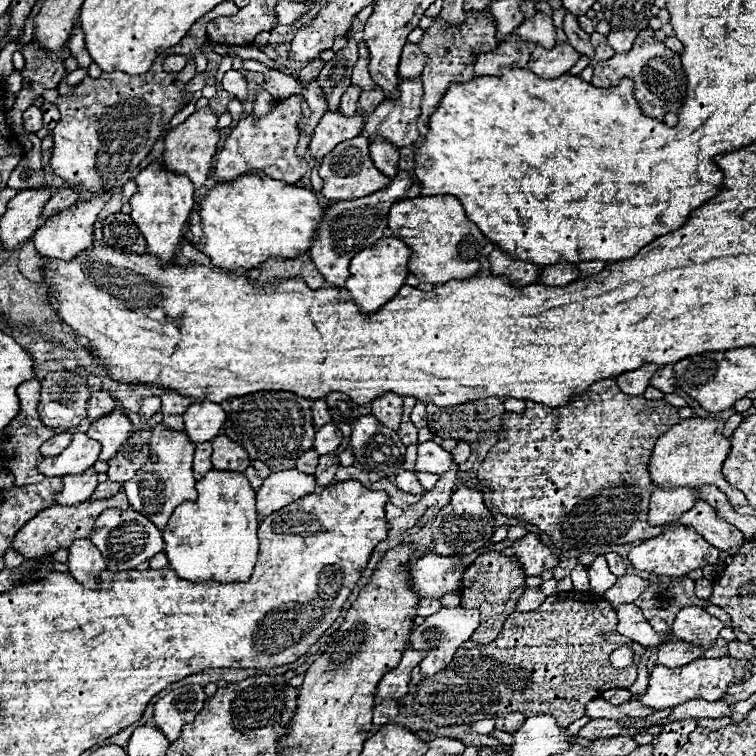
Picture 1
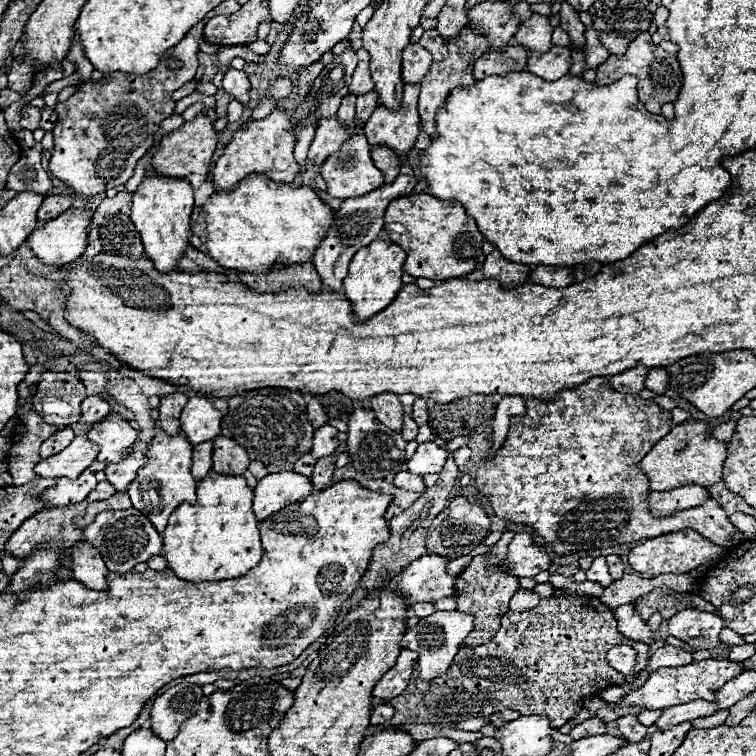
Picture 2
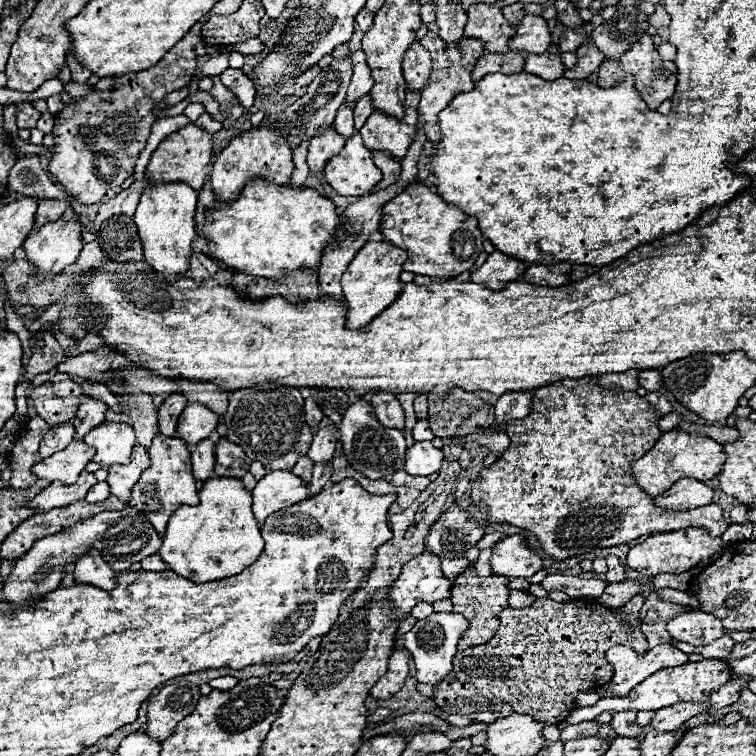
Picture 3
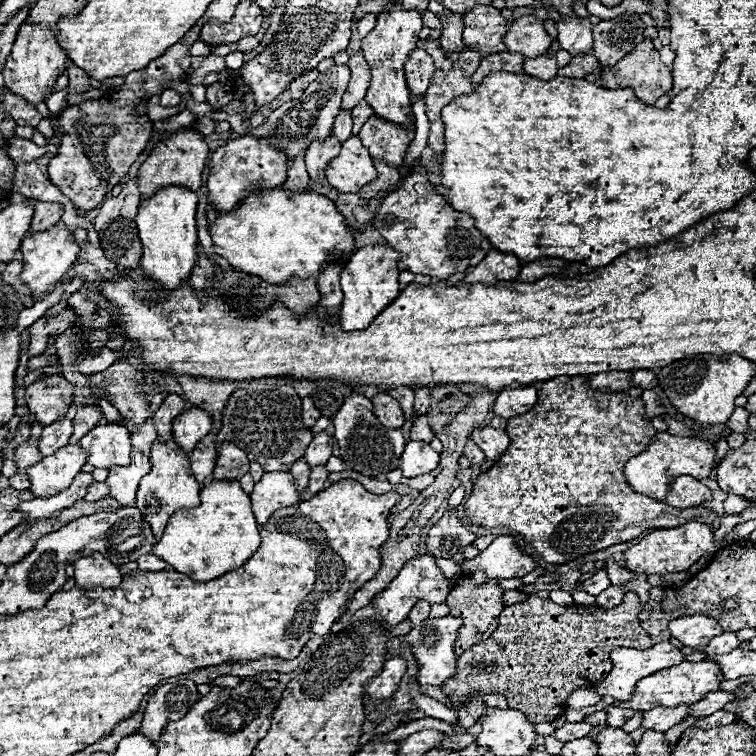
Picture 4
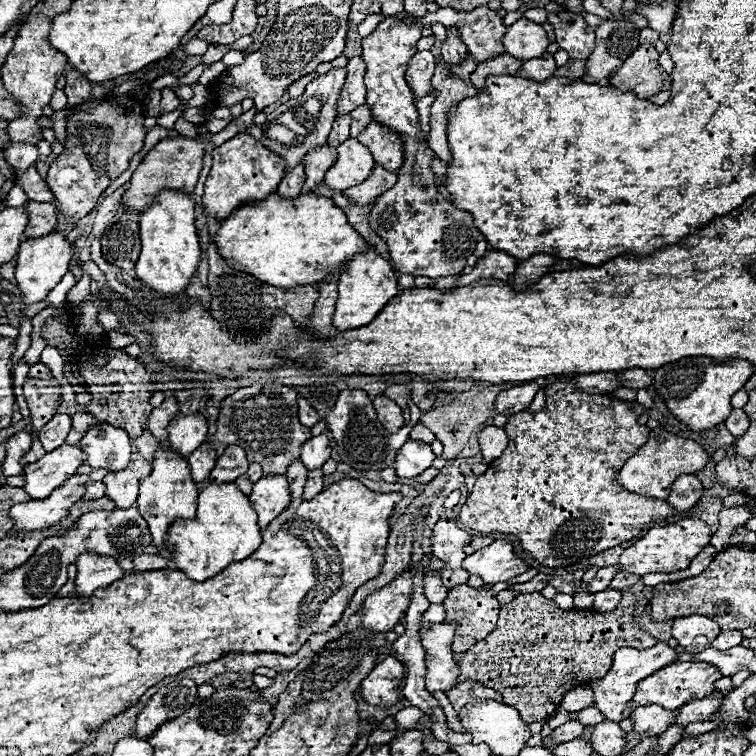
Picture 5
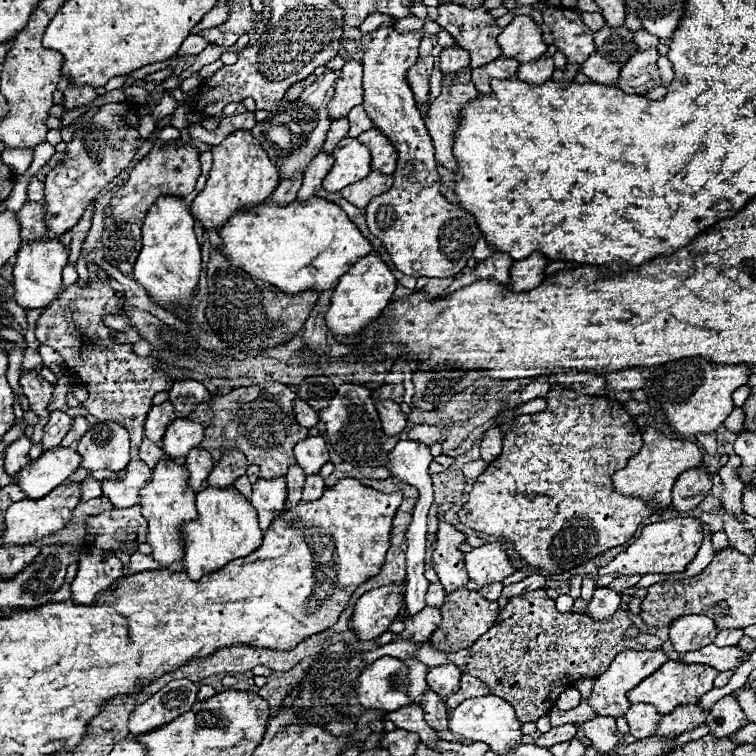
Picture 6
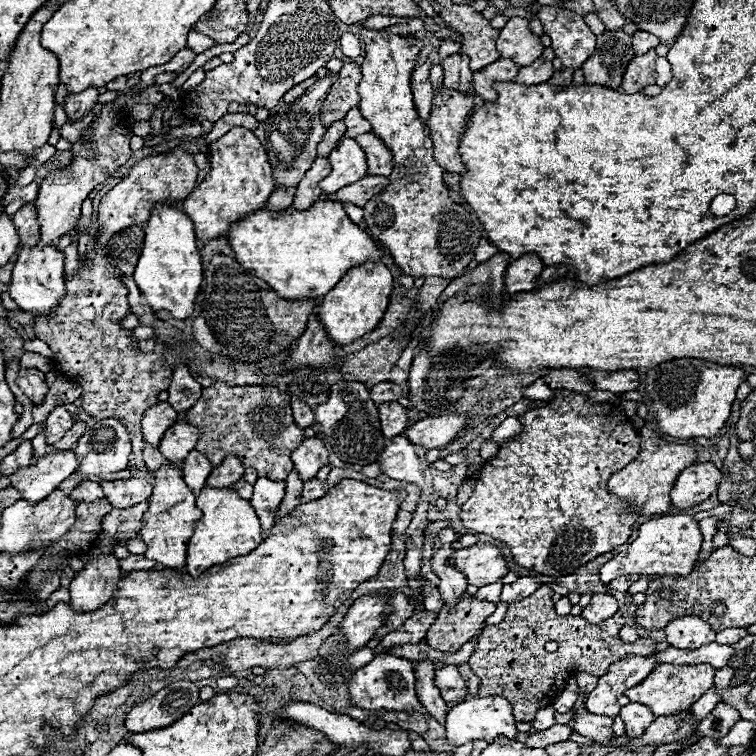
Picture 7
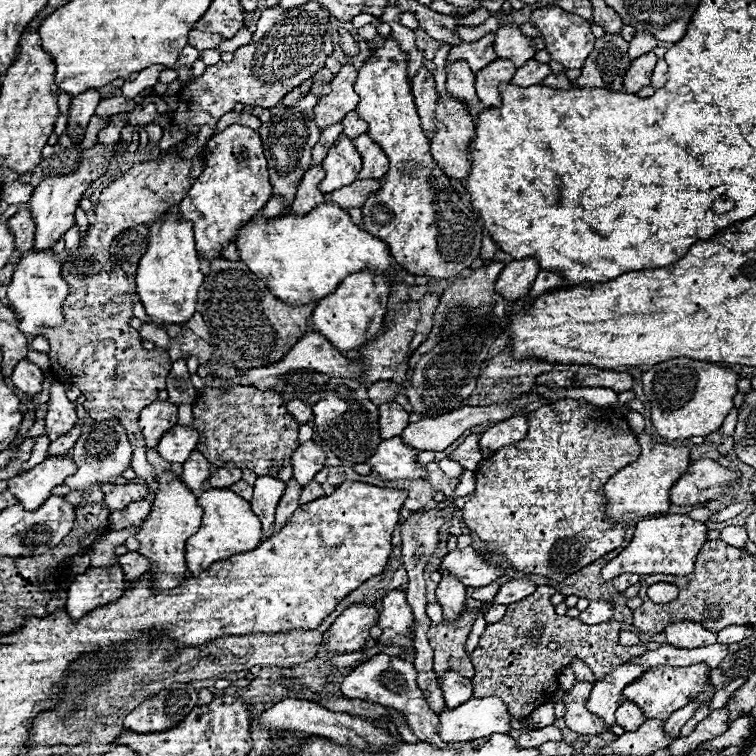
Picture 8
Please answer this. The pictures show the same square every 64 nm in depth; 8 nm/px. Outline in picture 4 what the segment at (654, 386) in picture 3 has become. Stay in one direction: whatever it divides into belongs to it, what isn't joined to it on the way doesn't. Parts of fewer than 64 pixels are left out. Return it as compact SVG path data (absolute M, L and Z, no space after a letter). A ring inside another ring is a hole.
M636 370L634 372L634 386L642 390L652 390L656 386L656 374L652 370Z

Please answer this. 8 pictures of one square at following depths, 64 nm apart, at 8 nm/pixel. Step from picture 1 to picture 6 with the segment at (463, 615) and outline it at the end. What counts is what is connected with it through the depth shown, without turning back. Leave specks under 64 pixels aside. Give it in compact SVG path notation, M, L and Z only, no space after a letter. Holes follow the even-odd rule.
M448 662L448 664L442 664L442 666L430 666L426 682L428 682L430 690L438 692L440 696L448 696L458 688L460 676L462 676L460 668L452 662Z

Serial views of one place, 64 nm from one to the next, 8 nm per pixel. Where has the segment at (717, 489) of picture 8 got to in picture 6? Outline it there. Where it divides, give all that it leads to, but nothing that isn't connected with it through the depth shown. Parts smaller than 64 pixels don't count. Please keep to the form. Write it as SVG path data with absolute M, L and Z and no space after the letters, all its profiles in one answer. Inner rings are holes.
M688 470L680 474L672 488L672 506L678 512L696 508L706 498L710 486L712 486L710 474L704 474L700 470Z

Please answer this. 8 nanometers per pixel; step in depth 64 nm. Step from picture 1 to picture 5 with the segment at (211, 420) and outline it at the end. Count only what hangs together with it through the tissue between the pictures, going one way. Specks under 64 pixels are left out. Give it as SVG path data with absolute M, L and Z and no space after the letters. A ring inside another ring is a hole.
M202 414L176 416L168 426L168 442L170 448L188 456L194 452L208 434L208 422Z

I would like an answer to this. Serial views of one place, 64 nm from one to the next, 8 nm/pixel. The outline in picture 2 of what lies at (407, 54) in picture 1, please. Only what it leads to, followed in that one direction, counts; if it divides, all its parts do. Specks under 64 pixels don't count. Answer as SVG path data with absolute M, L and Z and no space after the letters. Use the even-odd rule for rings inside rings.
M408 44L402 52L402 80L418 84L432 64L432 56L420 44Z

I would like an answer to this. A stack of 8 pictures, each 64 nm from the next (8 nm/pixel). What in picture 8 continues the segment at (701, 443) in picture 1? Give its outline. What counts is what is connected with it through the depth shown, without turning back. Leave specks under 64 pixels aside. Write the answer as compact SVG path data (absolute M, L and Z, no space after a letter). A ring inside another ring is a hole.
M646 432L638 436L638 442L642 446L642 454L636 462L628 464L626 468L618 470L614 476L604 486L604 496L608 500L608 516L616 522L628 522L628 520L638 520L646 516L656 516L656 514L666 514L670 508L668 492L684 474L684 470L690 466L690 448L686 446L670 446L670 444L660 444L654 442L654 438Z

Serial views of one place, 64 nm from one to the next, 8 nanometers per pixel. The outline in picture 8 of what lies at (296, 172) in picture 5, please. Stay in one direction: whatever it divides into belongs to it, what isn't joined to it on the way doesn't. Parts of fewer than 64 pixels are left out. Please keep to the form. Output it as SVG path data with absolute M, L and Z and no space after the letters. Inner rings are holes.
M272 196L270 202L264 206L262 214L268 216L268 218L272 218L272 216L280 216L280 214L286 210L286 204L284 204L282 200L284 200L284 198L280 198L280 196Z

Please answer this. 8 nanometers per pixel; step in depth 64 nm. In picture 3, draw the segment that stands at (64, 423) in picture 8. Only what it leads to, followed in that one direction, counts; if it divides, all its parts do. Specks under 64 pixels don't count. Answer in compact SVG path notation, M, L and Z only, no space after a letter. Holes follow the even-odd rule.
M70 422L62 424L62 426L54 426L40 442L40 456L48 458L60 450L64 450L74 438L74 428Z

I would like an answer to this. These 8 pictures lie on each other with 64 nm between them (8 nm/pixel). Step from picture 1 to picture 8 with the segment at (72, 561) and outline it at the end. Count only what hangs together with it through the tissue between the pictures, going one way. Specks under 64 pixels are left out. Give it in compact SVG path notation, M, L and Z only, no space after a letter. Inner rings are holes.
M112 562L108 568L88 568L70 584L66 610L74 620L78 620L100 606L116 602L124 588L124 572L118 562Z

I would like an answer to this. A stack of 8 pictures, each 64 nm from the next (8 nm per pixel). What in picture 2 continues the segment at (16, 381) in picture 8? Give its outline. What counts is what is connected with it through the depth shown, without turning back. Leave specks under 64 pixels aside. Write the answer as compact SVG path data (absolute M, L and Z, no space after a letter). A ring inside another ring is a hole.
M50 372L50 376L52 382L48 382L44 390L38 388L36 396L32 398L34 410L44 418L46 424L58 428L80 422L80 404L86 398L86 388L82 380L72 372Z

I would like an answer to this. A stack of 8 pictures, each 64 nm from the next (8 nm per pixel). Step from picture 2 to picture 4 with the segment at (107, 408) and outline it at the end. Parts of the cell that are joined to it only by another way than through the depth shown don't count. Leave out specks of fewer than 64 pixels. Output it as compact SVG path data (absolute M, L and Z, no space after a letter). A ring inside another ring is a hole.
M96 404L80 406L78 412L76 412L76 418L74 418L74 430L76 430L76 434L72 434L70 442L80 442L80 438L84 434L88 434L94 426L98 426L100 420L102 420L100 406L96 406Z

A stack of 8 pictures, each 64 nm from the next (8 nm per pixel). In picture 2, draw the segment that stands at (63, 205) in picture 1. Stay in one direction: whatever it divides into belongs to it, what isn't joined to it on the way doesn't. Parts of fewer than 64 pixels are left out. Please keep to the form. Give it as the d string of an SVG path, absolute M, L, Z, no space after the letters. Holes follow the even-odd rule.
M56 194L56 196L48 196L40 210L38 210L38 222L48 222L52 218L56 218L58 214L62 214L64 210L72 208L74 196L72 194Z

